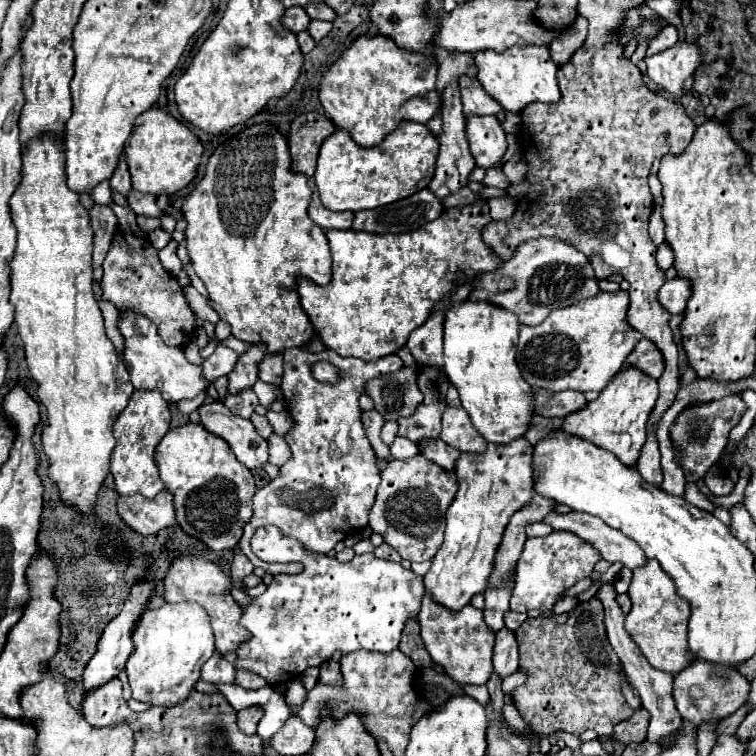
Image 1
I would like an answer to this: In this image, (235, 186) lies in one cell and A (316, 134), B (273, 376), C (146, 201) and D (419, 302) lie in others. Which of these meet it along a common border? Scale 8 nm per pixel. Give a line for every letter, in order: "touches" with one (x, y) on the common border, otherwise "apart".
A: touches (290, 160)
B: touches (274, 354)
C: apart
D: touches (316, 284)

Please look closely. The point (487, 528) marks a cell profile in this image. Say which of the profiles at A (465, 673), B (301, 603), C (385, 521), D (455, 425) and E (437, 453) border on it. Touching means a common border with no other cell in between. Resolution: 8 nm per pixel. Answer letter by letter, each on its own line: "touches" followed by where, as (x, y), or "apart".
A: touches (444, 606)
B: touches (424, 585)
C: touches (445, 514)
D: touches (476, 453)
E: touches (457, 460)

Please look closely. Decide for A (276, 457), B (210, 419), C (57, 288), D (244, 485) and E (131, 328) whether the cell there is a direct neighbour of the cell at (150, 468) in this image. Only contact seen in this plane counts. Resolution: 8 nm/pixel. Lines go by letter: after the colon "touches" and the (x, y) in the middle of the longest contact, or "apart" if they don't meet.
A: apart
B: apart
C: touches (112, 431)
D: touches (155, 460)
E: touches (157, 389)

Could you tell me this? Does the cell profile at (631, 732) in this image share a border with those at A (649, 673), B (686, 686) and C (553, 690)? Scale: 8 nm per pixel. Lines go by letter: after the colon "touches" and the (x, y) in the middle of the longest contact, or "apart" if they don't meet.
A: touches (649, 720)
B: apart
C: touches (620, 722)

